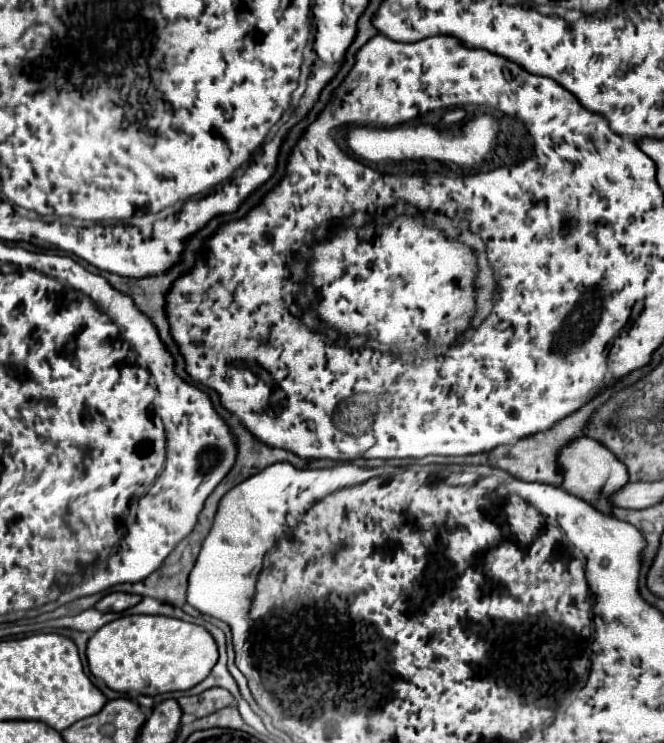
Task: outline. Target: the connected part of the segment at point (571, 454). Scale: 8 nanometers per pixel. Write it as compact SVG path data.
M581 436L561 450L559 464L563 470L563 478L565 478L561 484L563 490L585 500L587 504L591 504L595 510L599 510L603 514L613 512L615 506L613 506L611 498L613 498L613 494L617 494L617 490L621 490L627 484L627 468L623 462L619 462L615 458L615 454L611 454L611 450L607 450L597 440Z

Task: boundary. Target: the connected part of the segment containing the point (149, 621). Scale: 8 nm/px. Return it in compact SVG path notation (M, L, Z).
M147 614L121 616L101 626L99 632L95 632L87 642L87 662L95 678L103 680L111 690L145 694L145 696L157 696L165 692L193 688L203 678L207 678L217 658L219 656L217 656L215 640L203 626L189 624L177 618L169 618L169 616L147 616Z

